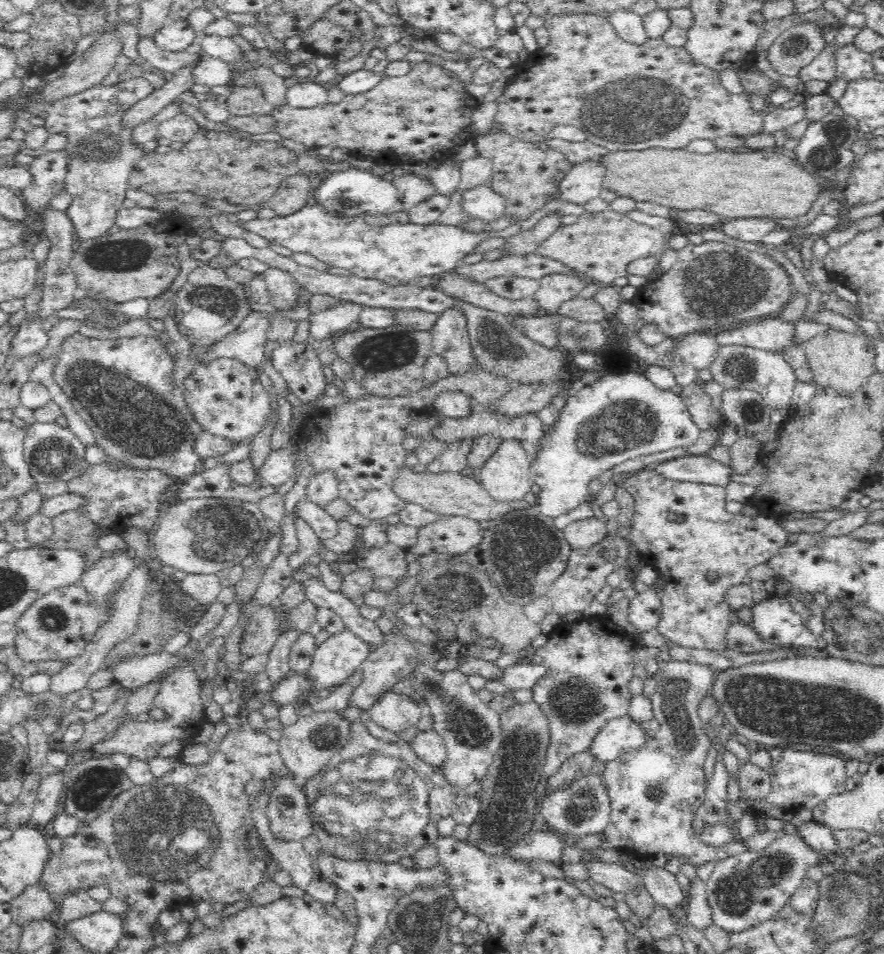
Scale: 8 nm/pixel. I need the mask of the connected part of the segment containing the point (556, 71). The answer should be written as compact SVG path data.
M558 13L545 19L544 27L547 28L550 35L549 43L544 47L538 47L535 52L530 54L529 59L517 68L515 75L505 84L501 96L495 100L495 104L497 104L495 121L498 124L502 124L503 131L511 137L514 136L524 142L540 142L550 136L550 132L555 126L571 124L586 132L590 141L604 146L610 152L614 152L615 150L644 150L654 147L684 148L684 146L688 146L692 140L697 138L714 140L728 135L745 137L761 132L764 112L752 108L752 104L750 104L751 97L748 96L748 93L733 94L727 91L720 83L718 72L714 72L711 68L696 62L684 47L668 45L663 41L662 37L646 39L639 45L626 42L618 36L607 17L603 17L600 14Z

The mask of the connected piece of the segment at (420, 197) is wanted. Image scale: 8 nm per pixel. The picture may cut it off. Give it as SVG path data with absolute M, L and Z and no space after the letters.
M411 174L394 177L392 183L397 190L397 202L388 210L390 214L407 212L410 208L424 203L439 192L428 180L422 180L422 178Z

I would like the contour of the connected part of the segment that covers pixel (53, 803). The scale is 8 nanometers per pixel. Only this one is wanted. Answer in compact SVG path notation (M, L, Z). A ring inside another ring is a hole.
M56 772L40 778L38 798L31 814L31 825L46 832L53 818L58 814L60 794L65 789L64 773Z

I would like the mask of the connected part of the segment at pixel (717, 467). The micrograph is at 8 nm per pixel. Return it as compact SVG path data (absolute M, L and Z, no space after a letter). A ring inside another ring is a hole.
M708 454L680 456L654 466L654 472L666 480L690 481L700 484L726 486L733 470L720 464Z

